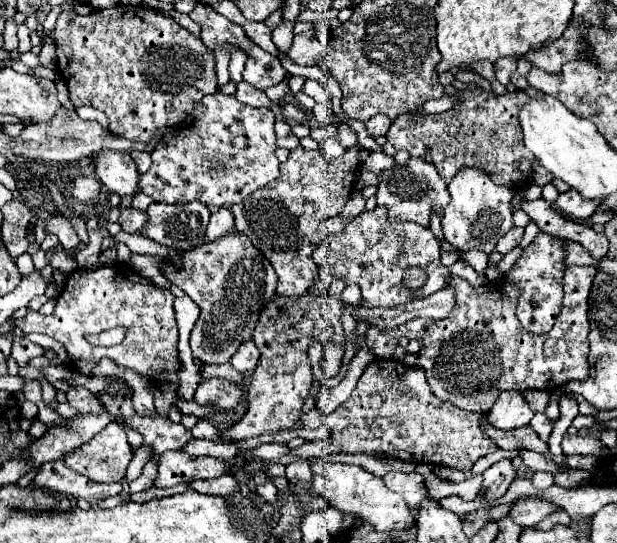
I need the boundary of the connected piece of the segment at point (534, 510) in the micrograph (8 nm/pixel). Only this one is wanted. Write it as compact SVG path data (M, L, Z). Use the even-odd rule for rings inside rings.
M519 498L509 510L509 518L519 526L537 526L543 516L551 514L555 508L543 498Z

